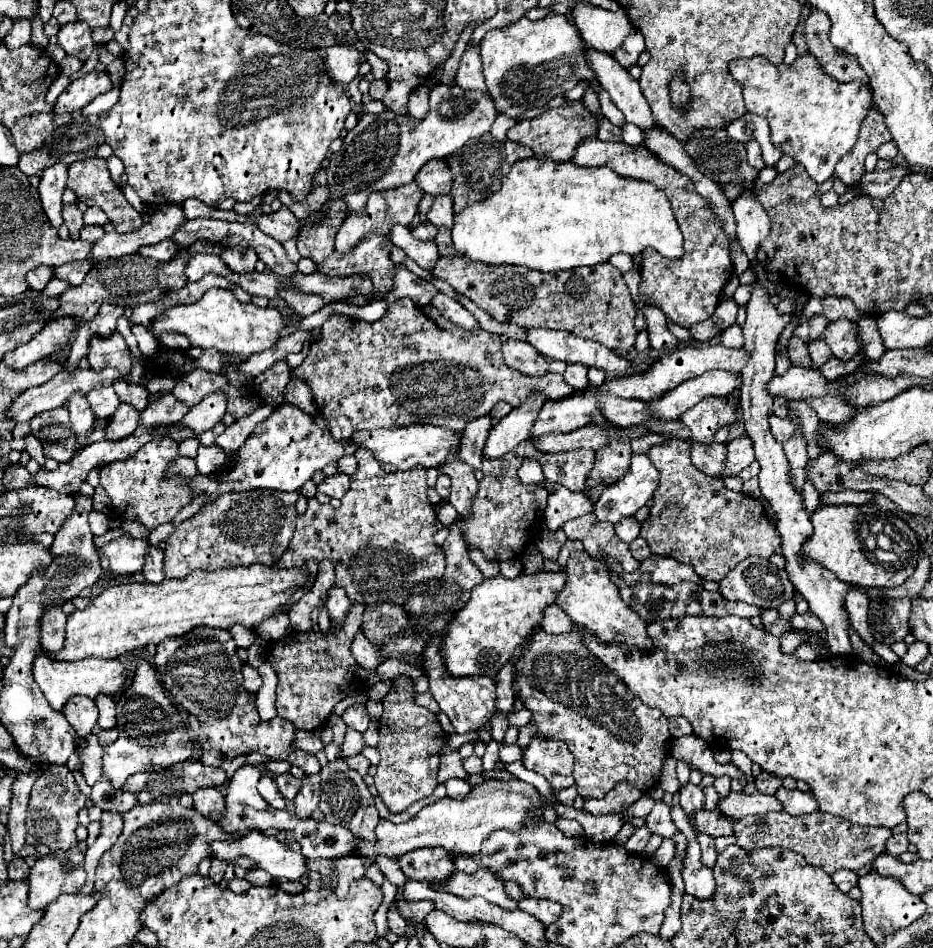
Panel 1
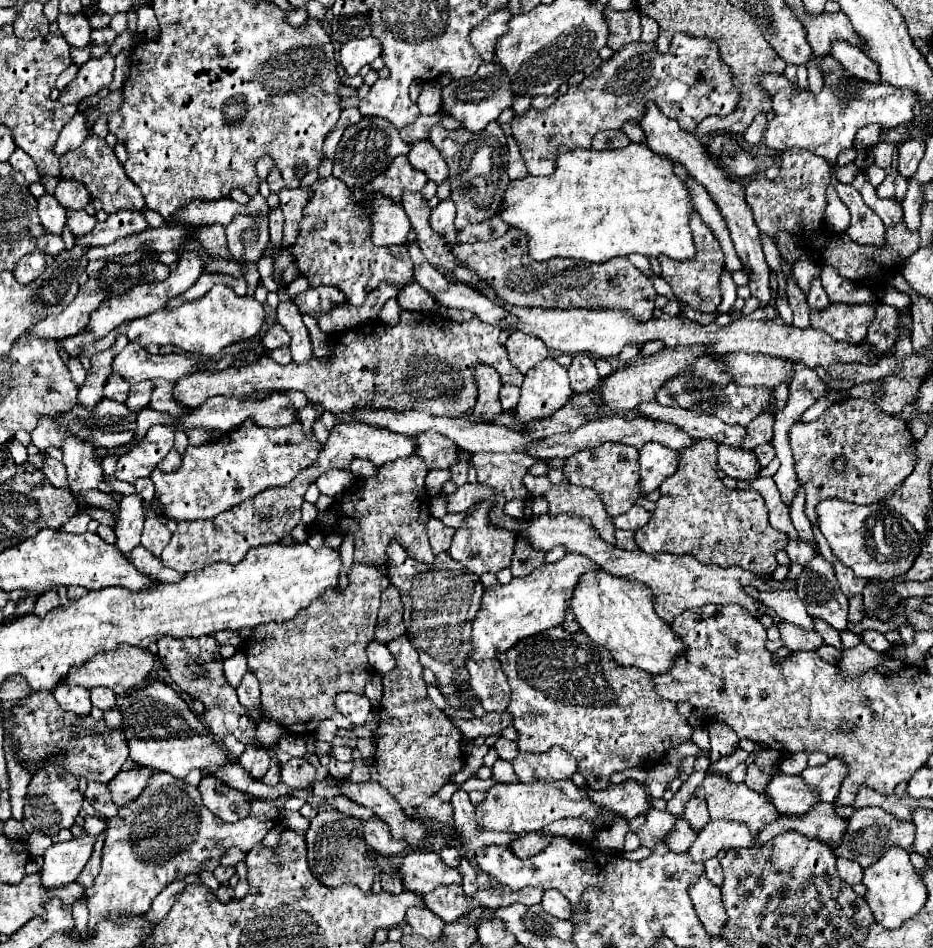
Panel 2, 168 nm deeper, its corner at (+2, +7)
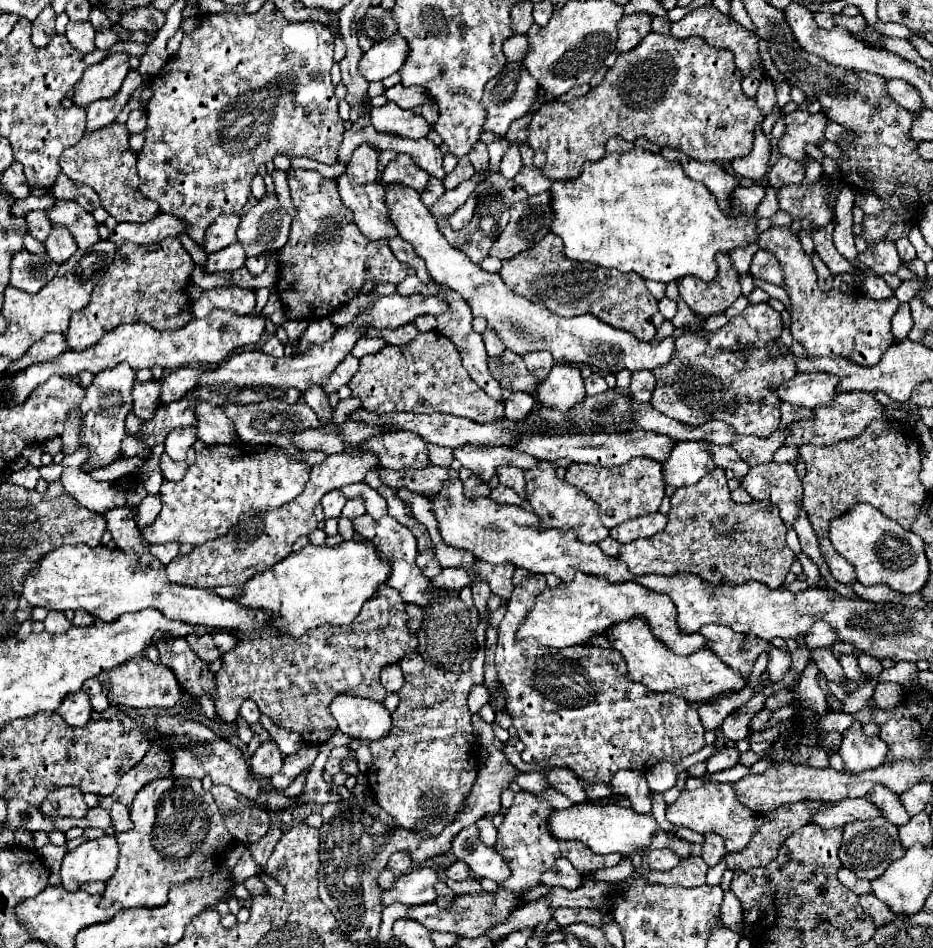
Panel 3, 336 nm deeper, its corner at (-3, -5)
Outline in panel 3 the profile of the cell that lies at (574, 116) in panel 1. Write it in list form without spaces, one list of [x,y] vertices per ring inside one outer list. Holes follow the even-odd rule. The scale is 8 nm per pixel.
[[[650,32],[632,52],[624,52],[618,56],[616,64],[606,72],[604,76],[604,82],[600,82],[598,88],[590,90],[586,96],[582,98],[576,98],[576,100],[570,100],[568,104],[564,102],[552,102],[552,104],[544,104],[532,118],[532,124],[530,124],[530,132],[528,132],[528,142],[532,146],[532,150],[544,150],[548,160],[546,160],[546,166],[542,168],[544,176],[552,178],[552,180],[574,180],[582,174],[582,166],[584,162],[596,162],[604,156],[604,144],[608,142],[608,138],[620,134],[624,140],[630,140],[634,142],[636,138],[644,136],[652,142],[656,142],[658,146],[674,146],[678,150],[682,150],[684,154],[696,158],[696,160],[702,160],[702,162],[730,162],[734,158],[740,158],[740,156],[748,156],[750,150],[752,150],[752,144],[754,144],[754,130],[762,124],[764,120],[764,112],[758,108],[756,100],[754,98],[748,98],[742,90],[742,74],[740,70],[736,70],[736,64],[734,64],[734,58],[732,58],[732,52],[730,50],[724,50],[724,48],[712,48],[708,46],[702,38],[672,38],[672,36],[662,36],[662,34],[656,34],[656,32]]]

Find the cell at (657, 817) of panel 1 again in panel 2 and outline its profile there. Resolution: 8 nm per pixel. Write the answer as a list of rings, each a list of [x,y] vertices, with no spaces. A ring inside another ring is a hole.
[[[627,780],[623,784],[609,784],[609,788],[599,792],[591,788],[583,788],[583,790],[589,798],[595,798],[595,802],[611,808],[617,814],[623,814],[627,820],[639,814],[647,814],[651,810],[645,790],[635,780]]]

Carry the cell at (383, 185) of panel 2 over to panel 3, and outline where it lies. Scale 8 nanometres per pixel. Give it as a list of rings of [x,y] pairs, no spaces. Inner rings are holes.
[[[398,154],[392,162],[388,162],[388,166],[384,170],[386,184],[404,184],[418,192],[422,192],[426,188],[428,178],[430,178],[430,174],[420,170],[412,162],[412,158],[408,158],[408,154]]]

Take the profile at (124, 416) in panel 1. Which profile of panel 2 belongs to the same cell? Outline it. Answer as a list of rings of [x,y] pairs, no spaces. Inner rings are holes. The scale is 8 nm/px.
[[[147,380],[147,382],[141,382],[141,384],[137,384],[137,386],[133,386],[131,392],[129,392],[129,396],[127,396],[127,400],[125,400],[127,408],[129,408],[131,412],[143,410],[143,408],[149,404],[151,390],[153,390],[153,382],[149,382],[149,380]]]

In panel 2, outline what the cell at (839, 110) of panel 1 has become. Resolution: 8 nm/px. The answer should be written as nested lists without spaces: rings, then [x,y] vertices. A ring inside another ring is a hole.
[[[761,74],[759,84],[771,96],[775,118],[765,130],[765,144],[775,152],[785,152],[793,146],[805,148],[815,156],[827,160],[835,166],[837,158],[853,146],[855,134],[867,124],[881,124],[895,128],[907,124],[913,118],[915,94],[909,90],[899,90],[887,86],[885,82],[863,82],[855,78],[841,78],[835,86],[823,84],[821,92],[811,92],[811,88],[801,88],[791,82],[785,74]]]

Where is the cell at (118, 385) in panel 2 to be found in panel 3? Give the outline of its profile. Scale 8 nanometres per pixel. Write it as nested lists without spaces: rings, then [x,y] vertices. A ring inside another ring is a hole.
[[[150,380],[150,382],[136,382],[134,384],[134,414],[142,420],[150,420],[156,412],[156,408],[160,406],[160,384]]]

